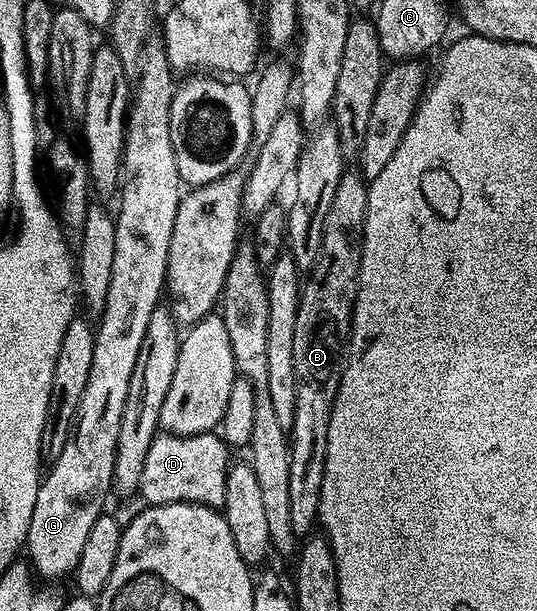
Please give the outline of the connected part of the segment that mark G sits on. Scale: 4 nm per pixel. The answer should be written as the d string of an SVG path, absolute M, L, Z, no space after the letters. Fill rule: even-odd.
M150 38L145 45L139 74L125 129L125 157L123 182L119 188L121 208L115 211L115 262L111 265L111 285L107 289L107 305L101 311L95 330L95 354L91 360L91 373L87 376L87 389L83 389L83 401L79 401L77 417L71 424L67 445L63 453L52 460L53 467L44 472L35 497L35 510L31 513L31 529L27 529L25 551L32 570L42 579L65 578L78 565L79 554L87 542L91 525L106 510L105 498L114 490L115 449L119 441L119 421L123 421L123 405L127 405L127 389L131 386L131 373L135 373L135 360L139 357L139 345L143 345L143 333L147 333L147 321L162 302L165 286L165 270L171 245L171 229L175 229L175 213L181 204L183 184L176 164L175 147L171 137L171 103L175 90L175 72L165 56L165 40Z

